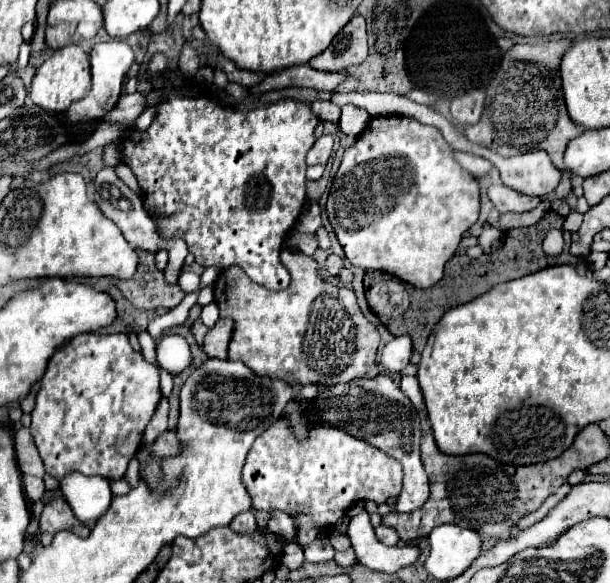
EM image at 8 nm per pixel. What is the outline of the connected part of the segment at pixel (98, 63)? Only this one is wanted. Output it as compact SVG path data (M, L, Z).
M107 41L107 43L97 43L91 51L91 75L93 75L93 87L91 91L79 101L79 103L73 103L67 111L67 121L73 125L73 127L79 127L87 121L95 121L99 117L105 117L119 101L121 97L121 89L123 89L123 81L125 81L125 75L127 71L131 69L133 65L133 51L131 47L125 43L125 41Z

